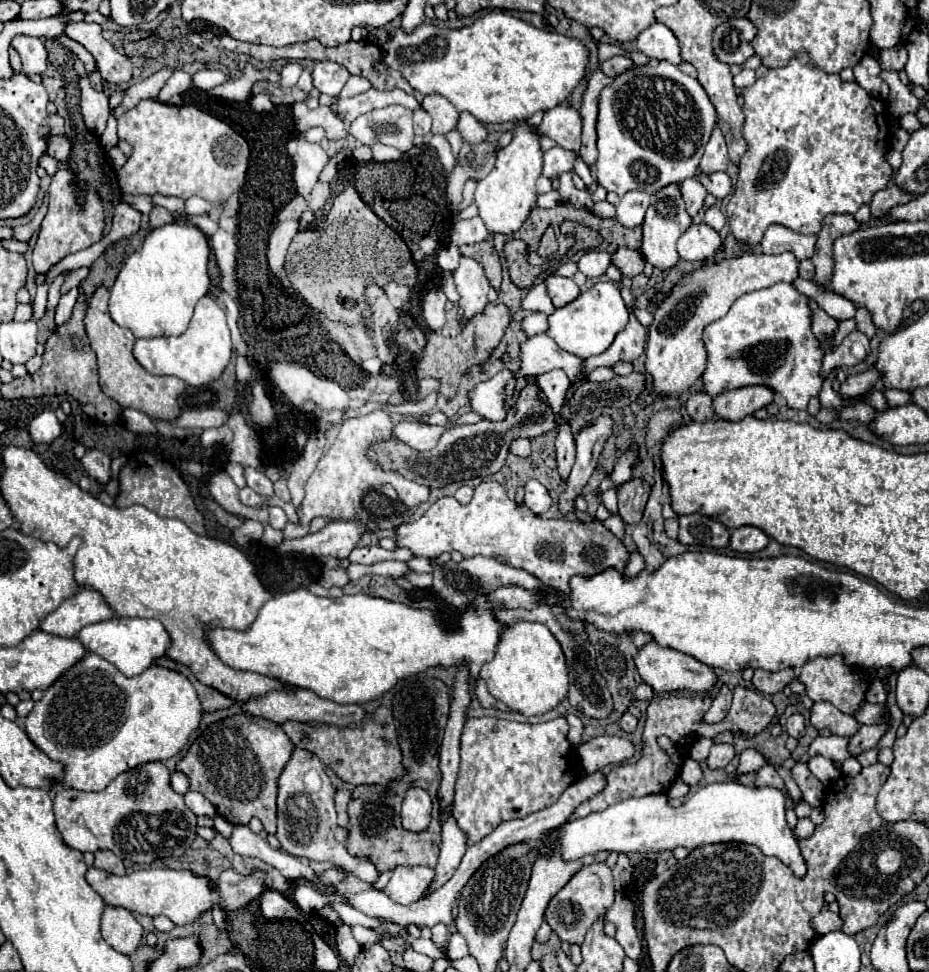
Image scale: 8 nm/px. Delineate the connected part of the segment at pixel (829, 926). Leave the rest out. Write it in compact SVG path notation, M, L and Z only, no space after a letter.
M822 908L812 920L810 920L812 928L818 932L818 934L828 934L828 932L834 932L834 930L842 930L842 920L838 914L830 912L828 908Z

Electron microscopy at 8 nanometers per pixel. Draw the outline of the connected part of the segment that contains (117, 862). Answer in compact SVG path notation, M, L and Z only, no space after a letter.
M98 850L94 856L96 856L96 860L94 860L96 868L106 870L110 874L120 874L120 876L124 874L124 864L122 864L122 860L114 852L110 852L110 850Z

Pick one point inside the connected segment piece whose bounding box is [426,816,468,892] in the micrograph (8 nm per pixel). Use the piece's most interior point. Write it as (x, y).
(453, 846)

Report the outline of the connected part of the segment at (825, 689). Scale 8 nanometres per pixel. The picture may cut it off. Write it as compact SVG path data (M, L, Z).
M840 654L828 656L828 658L814 658L814 660L810 660L808 664L802 666L798 680L806 686L806 694L812 700L816 700L816 702L820 702L820 700L832 702L844 714L858 712L858 708L866 700L866 688L868 688L868 684L866 684L864 670L860 670L856 666L844 664L844 658Z

